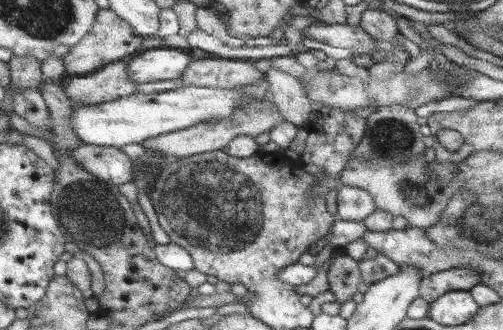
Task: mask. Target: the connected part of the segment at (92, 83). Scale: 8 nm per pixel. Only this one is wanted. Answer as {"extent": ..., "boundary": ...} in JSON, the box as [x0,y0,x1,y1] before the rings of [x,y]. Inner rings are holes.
{"extent":[64,61,138,107],"boundary":[[[119,61],[108,64],[101,70],[87,76],[72,77],[64,91],[66,91],[66,97],[70,98],[74,107],[80,105],[96,106],[136,94],[136,86],[138,85],[134,85],[134,82],[130,81],[129,62]]]}

